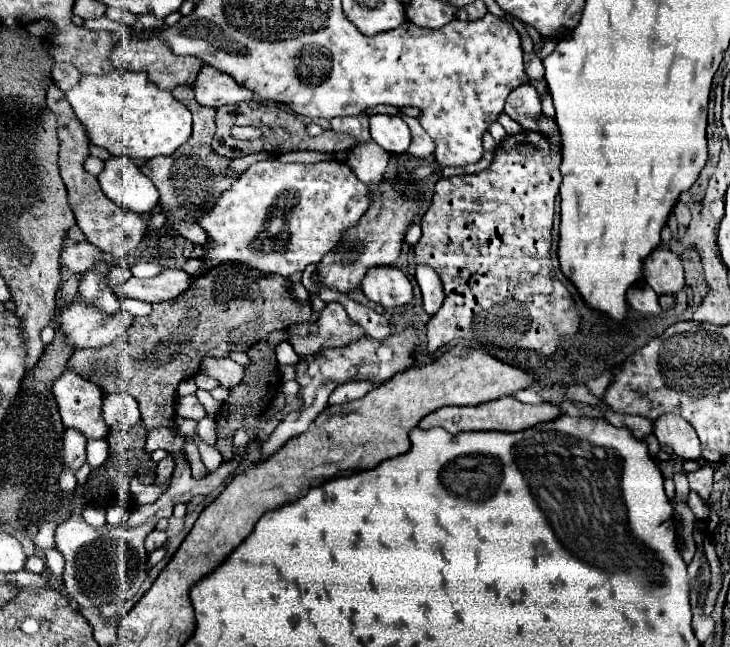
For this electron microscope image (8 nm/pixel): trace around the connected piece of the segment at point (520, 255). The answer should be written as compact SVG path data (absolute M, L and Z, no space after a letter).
M520 132L516 136L506 136L500 146L496 148L496 156L494 162L490 164L488 170L480 172L480 174L470 174L470 176L450 176L450 178L438 178L436 188L434 188L434 196L430 202L430 208L426 210L420 226L422 226L422 238L420 242L414 246L416 252L416 262L418 264L426 264L430 268L436 270L436 274L442 280L446 298L442 308L428 320L426 324L426 336L428 336L428 352L432 354L434 350L438 350L440 346L448 344L450 340L456 338L466 338L466 340L478 340L486 346L496 346L496 348L504 348L504 350L518 350L518 348L528 348L528 350L536 350L544 356L550 356L556 352L556 348L560 346L560 340L564 336L572 336L578 330L578 322L580 322L580 314L574 306L572 296L568 294L566 286L556 278L554 270L552 270L552 260L550 260L550 248L552 248L552 220L554 220L554 202L556 202L556 194L562 182L562 174L558 170L560 166L560 154L550 152L548 140L540 134L530 134L530 132Z

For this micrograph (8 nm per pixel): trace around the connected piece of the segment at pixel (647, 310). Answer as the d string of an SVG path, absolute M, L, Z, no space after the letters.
M640 282L628 290L628 304L642 314L654 314L654 316L662 314L656 292L644 282Z

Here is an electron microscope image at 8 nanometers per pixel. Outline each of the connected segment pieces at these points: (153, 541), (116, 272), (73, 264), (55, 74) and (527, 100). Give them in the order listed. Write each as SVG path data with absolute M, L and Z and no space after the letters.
M152 530L152 532L146 536L146 550L148 550L148 552L154 552L156 548L166 546L166 540L168 540L168 534L166 534L166 532Z
M110 268L110 272L106 274L106 282L114 290L114 288L122 286L130 276L132 276L130 268Z
M80 242L62 250L62 264L72 272L86 272L96 264L106 264L108 254L100 248L92 246L90 242Z
M58 62L54 64L52 68L52 78L54 78L54 84L60 88L60 90L70 90L74 84L78 84L80 80L80 72L76 72L76 68L72 64L66 64L66 62Z
M530 84L516 88L516 92L512 92L512 96L508 96L506 100L506 108L504 112L516 120L524 130L532 130L532 132L540 132L538 120L542 114L540 108L540 96L538 90Z

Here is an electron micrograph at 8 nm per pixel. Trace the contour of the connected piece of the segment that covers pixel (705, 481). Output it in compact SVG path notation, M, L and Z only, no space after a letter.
M702 466L698 472L688 474L692 490L696 490L702 496L702 500L708 500L710 492L712 492L712 474L714 474L714 470L710 466Z

